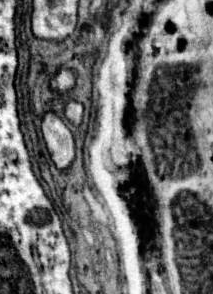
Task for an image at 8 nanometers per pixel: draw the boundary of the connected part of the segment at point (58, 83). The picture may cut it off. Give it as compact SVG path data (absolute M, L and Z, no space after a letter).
M59 69L49 83L51 91L57 95L65 95L67 91L71 91L75 87L75 73L71 69Z

